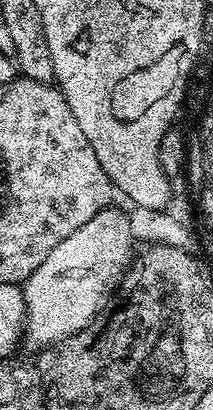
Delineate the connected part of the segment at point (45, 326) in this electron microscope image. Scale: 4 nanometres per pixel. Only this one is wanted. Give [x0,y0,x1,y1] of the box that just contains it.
[23,206,135,350]

